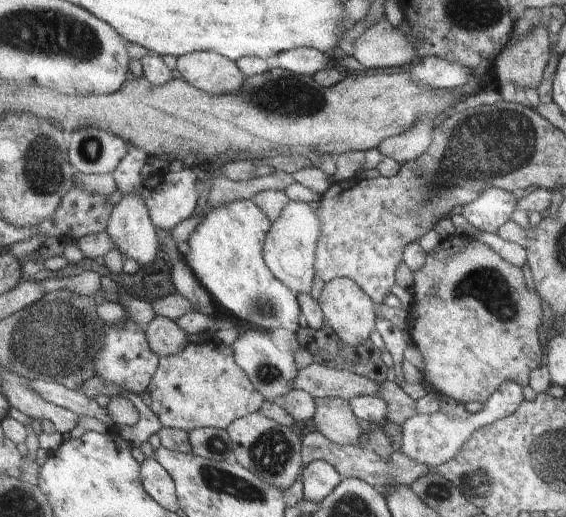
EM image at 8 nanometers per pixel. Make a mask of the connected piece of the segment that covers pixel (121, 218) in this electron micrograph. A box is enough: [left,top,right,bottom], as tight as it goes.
[106,195,161,268]

